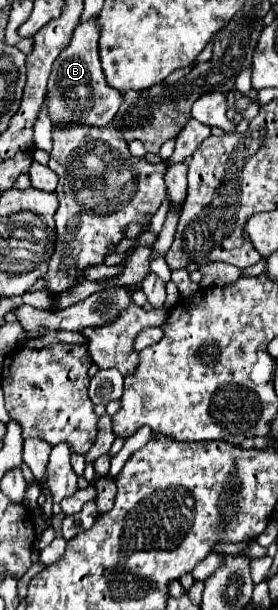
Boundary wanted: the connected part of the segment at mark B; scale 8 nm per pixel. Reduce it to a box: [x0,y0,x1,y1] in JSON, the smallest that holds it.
[48,17,122,127]

